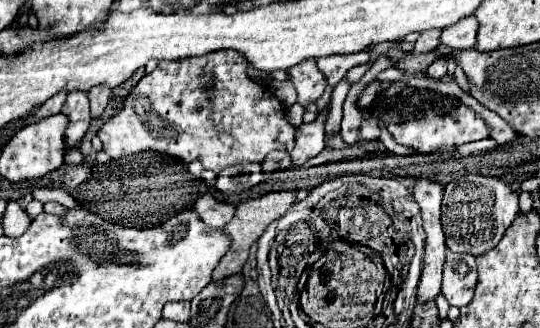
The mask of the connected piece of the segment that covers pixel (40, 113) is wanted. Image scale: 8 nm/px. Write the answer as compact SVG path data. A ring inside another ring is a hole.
M59 91L57 95L53 95L51 99L47 99L47 101L37 109L35 117L33 117L33 119L27 119L27 123L33 123L35 119L41 119L41 117L47 117L47 115L53 115L53 113L59 113L61 107L63 107L63 103L65 103L65 99L67 99L67 95L69 95L69 91Z

